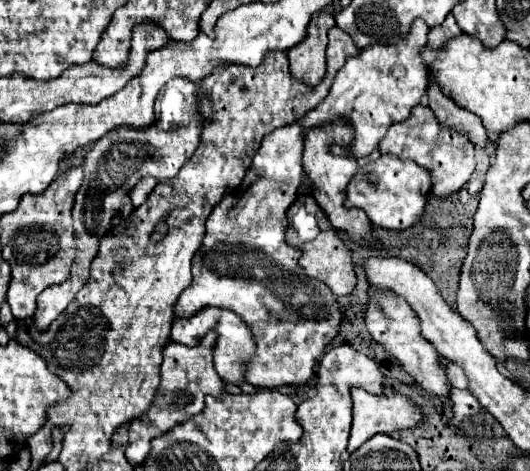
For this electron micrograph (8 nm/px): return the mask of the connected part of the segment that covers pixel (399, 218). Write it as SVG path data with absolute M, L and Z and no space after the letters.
M381 155L379 159L361 167L359 173L355 173L347 187L347 199L343 207L363 209L375 227L401 231L407 229L407 225L415 223L419 219L419 213L423 213L429 187L431 175L427 169L415 165L413 161L401 161L395 155Z

